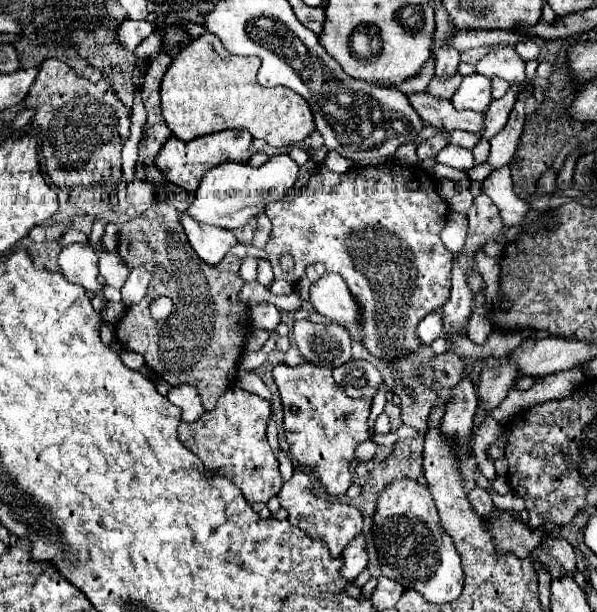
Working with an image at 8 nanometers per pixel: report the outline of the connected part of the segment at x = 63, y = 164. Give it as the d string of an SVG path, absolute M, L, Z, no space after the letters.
M46 59L40 73L24 99L24 109L34 109L34 125L38 129L40 153L46 161L46 175L56 187L114 187L108 197L108 209L118 213L116 187L122 179L120 151L130 135L130 111L118 99L106 79L90 83L66 63Z

